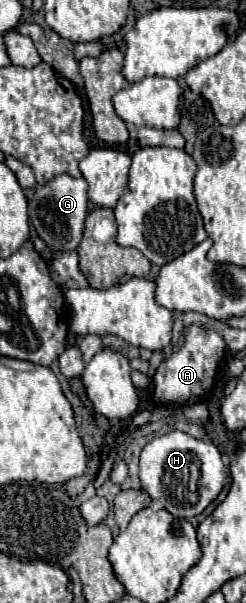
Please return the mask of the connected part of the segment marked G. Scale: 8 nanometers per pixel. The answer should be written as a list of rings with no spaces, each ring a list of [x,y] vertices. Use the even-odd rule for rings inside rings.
[[[62,174],[44,186],[36,188],[30,202],[30,220],[38,236],[54,252],[72,252],[82,242],[84,220],[88,216],[88,182],[84,178],[72,178]]]

